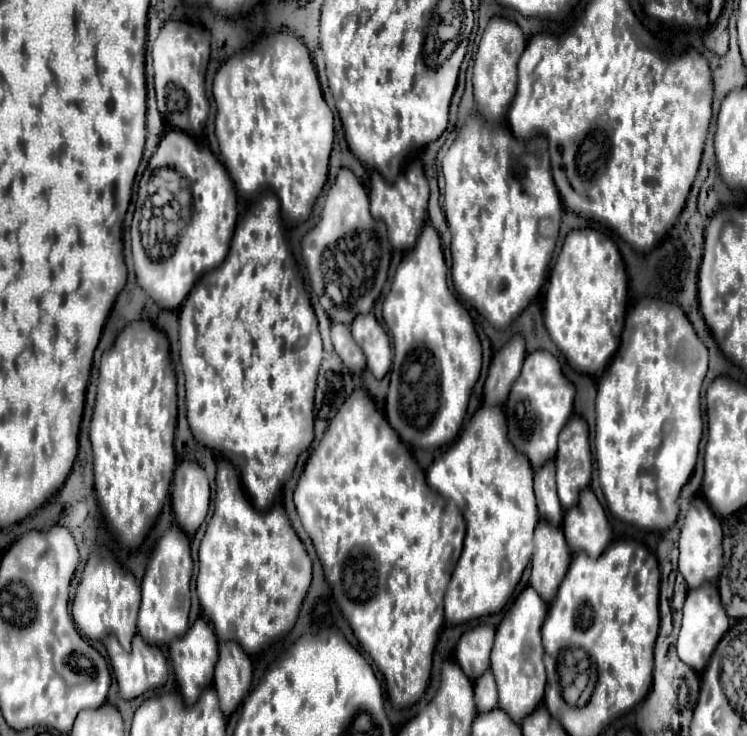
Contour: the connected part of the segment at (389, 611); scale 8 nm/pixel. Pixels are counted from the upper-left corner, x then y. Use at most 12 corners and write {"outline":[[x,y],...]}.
{"outline":[[364,388],[294,504],[336,604],[418,702],[460,510]]}

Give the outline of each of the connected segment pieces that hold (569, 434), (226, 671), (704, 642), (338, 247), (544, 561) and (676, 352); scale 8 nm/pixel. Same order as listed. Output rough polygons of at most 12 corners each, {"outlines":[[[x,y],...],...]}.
{"outlines":[[[572,414],[556,452],[558,498],[578,502],[590,484],[588,424]],[[220,644],[214,686],[230,716],[252,684],[250,656]],[[716,582],[688,590],[676,642],[702,672],[730,628]],[[348,168],[302,258],[334,322],[368,314],[390,246]],[[560,526],[534,530],[530,586],[552,602],[572,554]],[[642,298],[598,382],[612,516],[664,532],[702,438],[708,348]]]}

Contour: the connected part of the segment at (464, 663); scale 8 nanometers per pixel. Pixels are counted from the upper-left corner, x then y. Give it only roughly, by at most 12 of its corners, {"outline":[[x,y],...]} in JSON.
{"outline":[[494,626],[462,634],[456,662],[470,680],[490,666]]}

